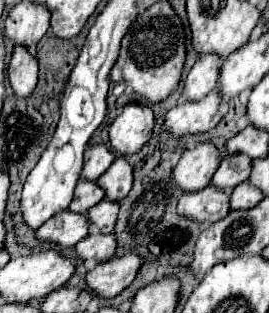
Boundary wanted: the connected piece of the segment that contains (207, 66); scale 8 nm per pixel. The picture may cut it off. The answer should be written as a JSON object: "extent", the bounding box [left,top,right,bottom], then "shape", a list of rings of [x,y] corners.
{"extent":[181,54,221,102],"shape":[[[213,54],[201,56],[185,78],[181,102],[197,102],[205,98],[217,86],[219,68],[221,68],[221,60],[217,56]]]}

